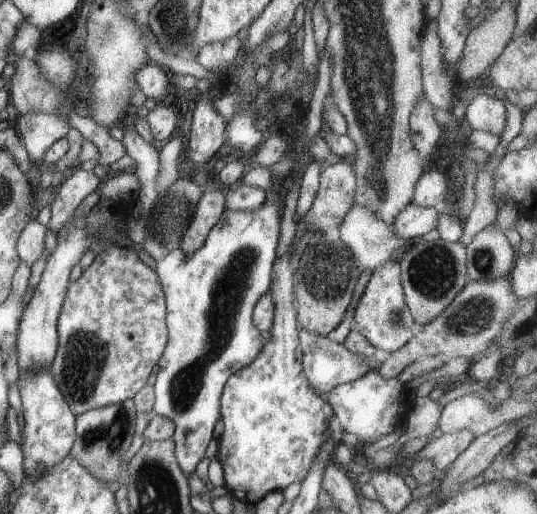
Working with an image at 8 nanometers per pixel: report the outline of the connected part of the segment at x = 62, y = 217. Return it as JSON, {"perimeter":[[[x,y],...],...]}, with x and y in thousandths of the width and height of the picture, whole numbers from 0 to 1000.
{"perimeter":[[[140,329],[125,340],[95,401],[97,420],[86,444],[99,453],[112,451],[138,418],[143,401],[177,368],[186,364],[184,342],[169,331]]]}

